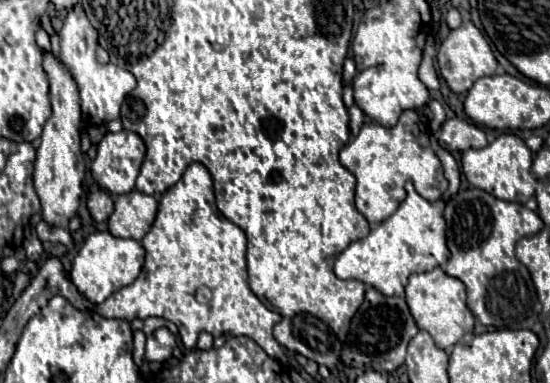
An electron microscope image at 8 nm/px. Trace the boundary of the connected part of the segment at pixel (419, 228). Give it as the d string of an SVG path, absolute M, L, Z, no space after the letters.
M412 185L406 187L408 197L400 203L396 213L382 221L368 237L354 241L344 249L334 265L338 279L356 279L366 285L372 285L376 291L390 295L404 295L406 281L412 273L426 273L438 267L448 259L450 251L446 247L446 223L442 217L444 201L426 201L422 199Z

